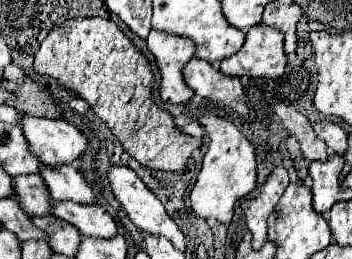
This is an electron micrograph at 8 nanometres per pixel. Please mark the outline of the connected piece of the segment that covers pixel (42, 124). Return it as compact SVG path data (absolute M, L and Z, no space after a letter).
M23 114L21 128L29 144L29 152L49 166L77 160L89 144L89 140L65 120L35 118Z

